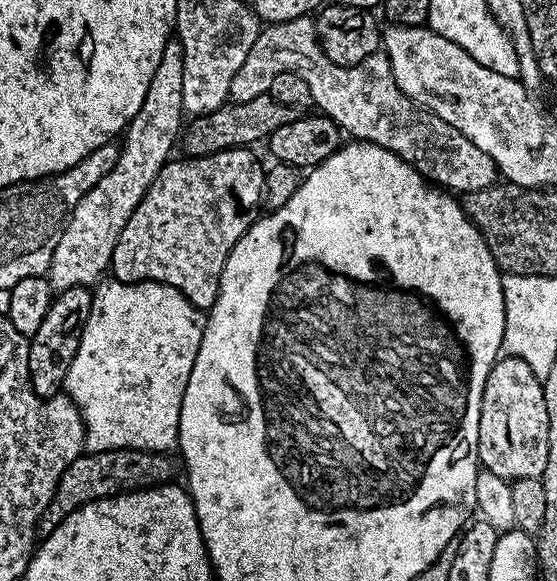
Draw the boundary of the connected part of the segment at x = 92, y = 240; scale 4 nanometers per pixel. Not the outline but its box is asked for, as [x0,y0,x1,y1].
[46,39,185,293]

